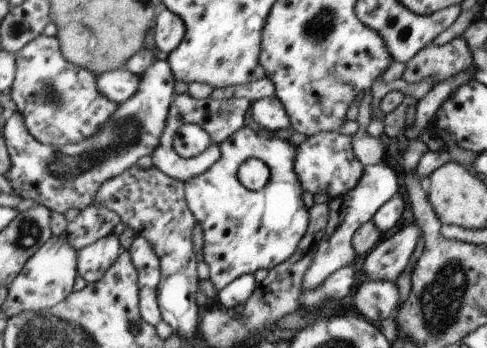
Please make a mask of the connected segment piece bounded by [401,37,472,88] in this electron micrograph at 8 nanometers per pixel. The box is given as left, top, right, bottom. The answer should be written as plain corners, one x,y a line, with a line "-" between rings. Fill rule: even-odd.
453,38
451,42
442,45
429,43
421,48
415,56
404,63
401,80
405,82
420,82
430,77
432,85
470,68
471,56
463,38

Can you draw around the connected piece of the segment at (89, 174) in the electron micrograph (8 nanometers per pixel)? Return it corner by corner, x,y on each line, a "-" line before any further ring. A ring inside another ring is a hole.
160,57
151,66
148,66
143,74
140,74
139,86
137,86
135,94
131,98
127,98
125,102
120,103
120,107
117,108
112,116
112,120
99,135
93,136
92,139
71,143
63,147
41,144
28,132
24,117
21,116
20,112
15,111
13,114
6,114
4,141
7,145
9,156
11,156
11,166
5,172
4,177
9,182
11,190
21,200
31,200
31,202
44,205
51,212
59,212
60,214
64,214
71,208
80,211
91,205
97,188
103,184
104,180
121,174
129,166
136,164
135,162
141,156
150,155
155,150
155,146
159,142
159,136
161,136
161,132
165,128
167,111
174,95
174,81
165,57

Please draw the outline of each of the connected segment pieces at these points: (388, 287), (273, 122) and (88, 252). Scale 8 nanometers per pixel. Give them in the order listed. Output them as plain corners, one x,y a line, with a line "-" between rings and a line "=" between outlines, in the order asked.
368,280
357,286
352,306
365,320
379,323
393,315
399,306
397,286
388,280
=
267,96
267,98
256,100
252,103
251,108
252,120
264,130
274,133
275,130
290,127
291,121
287,110
275,96
=
111,232
76,252
81,279
86,283
92,283
103,277
105,271
116,262
121,254
121,248
117,244
117,236

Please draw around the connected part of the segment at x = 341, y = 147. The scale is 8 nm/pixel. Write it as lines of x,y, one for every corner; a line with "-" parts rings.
320,132
309,135
296,148
295,172
305,192
322,192
328,198
341,196
359,180
363,165
353,154
351,136
339,132

